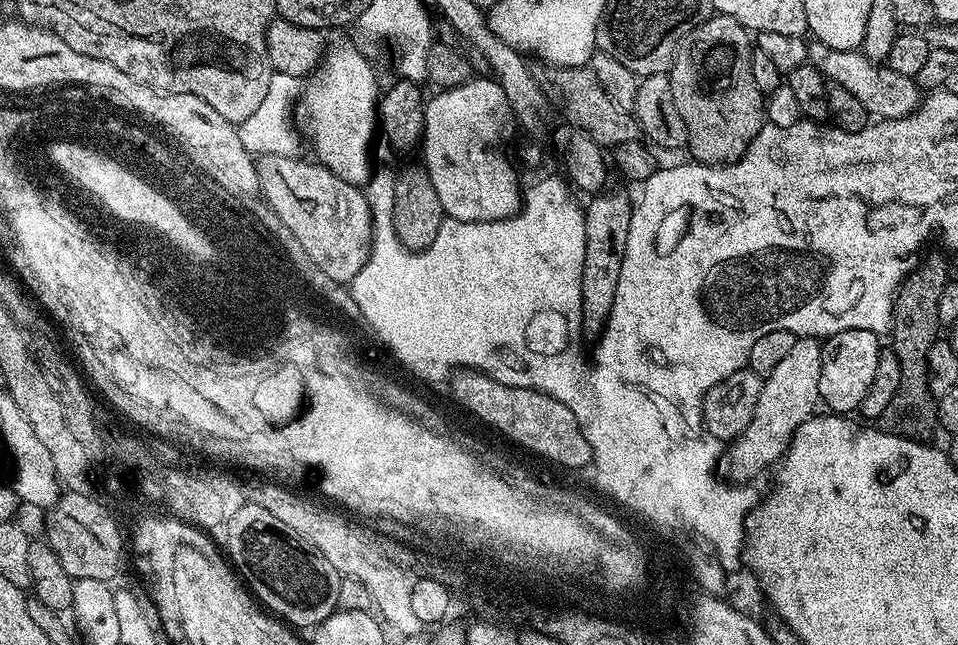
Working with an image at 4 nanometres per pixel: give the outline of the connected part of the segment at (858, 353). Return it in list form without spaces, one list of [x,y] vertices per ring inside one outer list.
[[[842,330],[823,341],[820,399],[823,407],[828,407],[825,409],[836,414],[852,414],[859,409],[862,398],[866,398],[866,390],[870,390],[874,382],[874,370],[878,370],[880,340],[881,337],[870,330]]]

